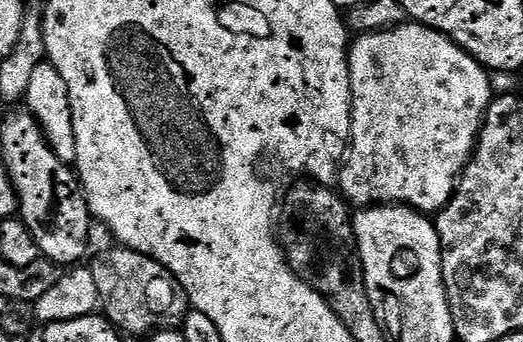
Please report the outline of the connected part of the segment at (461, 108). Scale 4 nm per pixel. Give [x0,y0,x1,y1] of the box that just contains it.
[338,22,494,214]

